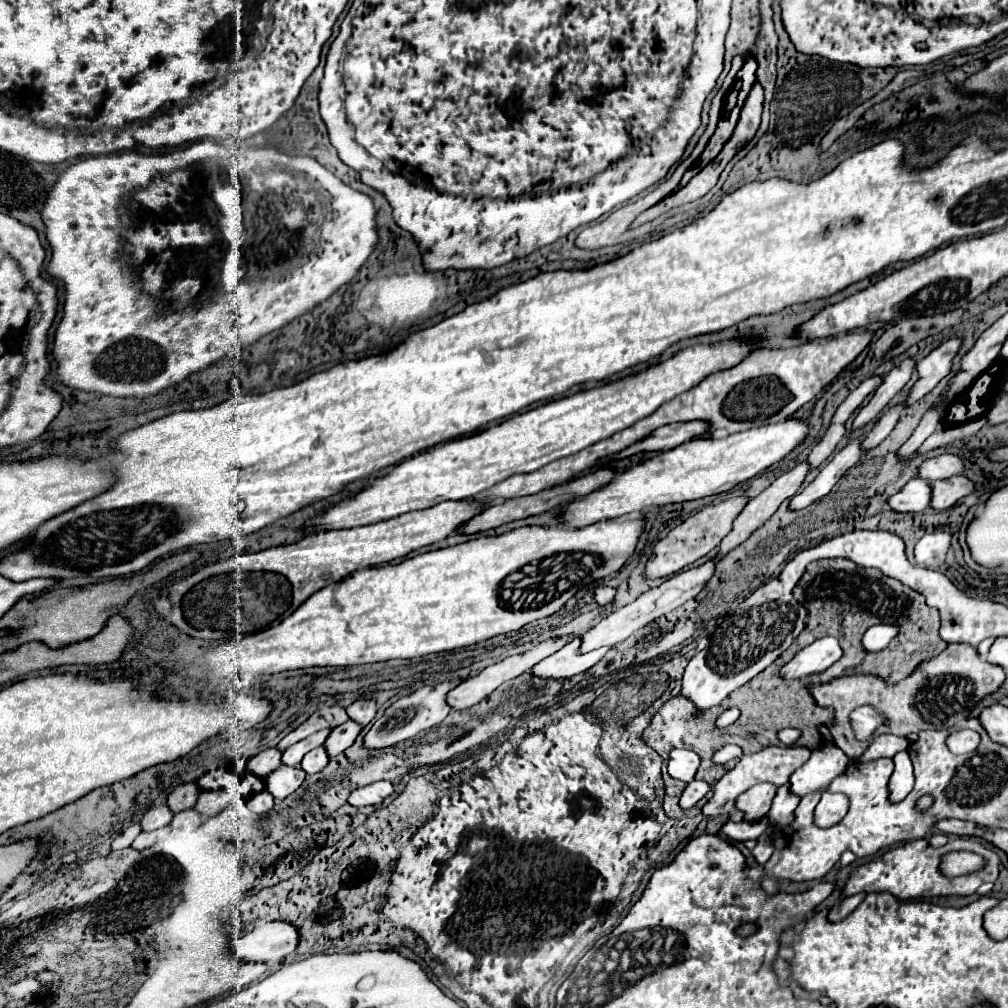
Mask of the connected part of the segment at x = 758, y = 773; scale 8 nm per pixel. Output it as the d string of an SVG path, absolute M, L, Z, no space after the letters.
M769 746L769 748L763 748L761 752L757 754L751 754L751 756L743 756L735 770L729 770L713 788L713 798L705 804L702 808L702 814L704 816L717 816L717 814L729 814L733 822L741 822L744 818L744 813L735 810L735 798L745 792L747 788L755 786L755 784L761 784L761 782L769 782L769 784L775 784L777 788L787 784L789 782L789 776L799 768L803 766L807 760L809 760L811 752L807 752L807 748L795 748L795 746Z

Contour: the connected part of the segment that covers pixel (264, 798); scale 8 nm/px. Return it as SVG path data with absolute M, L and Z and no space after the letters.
M263 790L263 792L259 792L259 794L255 794L255 796L251 796L249 800L247 800L247 808L251 810L251 812L255 812L255 814L265 814L265 812L269 812L271 808L273 808L273 798L271 798L271 794L267 792L267 790Z

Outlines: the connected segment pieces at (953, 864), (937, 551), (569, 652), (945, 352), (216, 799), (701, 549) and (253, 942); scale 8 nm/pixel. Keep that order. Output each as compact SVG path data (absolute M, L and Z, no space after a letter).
M949 852L943 858L941 870L945 876L961 876L975 872L983 866L983 858L973 852Z
M937 530L937 532L925 534L915 546L915 562L919 566L927 566L929 562L937 560L949 550L949 542L951 542L951 536L947 532Z
M573 638L569 644L565 644L559 652L543 658L533 672L541 678L567 678L575 676L579 672L589 670L593 664L597 664L609 650L607 648L597 648L585 654L579 654L581 648L581 638Z
M949 338L945 340L941 346L937 346L935 350L931 350L925 358L921 358L917 362L917 382L913 384L909 396L907 396L907 406L911 406L913 402L917 402L919 398L923 398L927 392L931 392L935 388L935 384L949 374L951 370L951 360L957 354L961 346L961 340L957 338Z
M203 790L199 794L199 800L195 804L195 810L203 818L211 818L211 816L219 814L227 804L229 804L227 792L223 792L223 790Z
M737 494L721 504L711 504L705 506L703 510L691 514L687 520L683 520L679 526L675 526L665 538L661 538L655 546L653 556L647 562L647 578L669 578L671 574L687 568L689 564L693 564L695 560L707 556L713 548L719 546L719 542L723 540L723 536L727 534L727 530L731 530L731 522L735 520L735 514L739 514L739 510L747 504L749 498Z
M267 922L231 940L231 954L239 962L277 964L297 948L299 932L287 922Z

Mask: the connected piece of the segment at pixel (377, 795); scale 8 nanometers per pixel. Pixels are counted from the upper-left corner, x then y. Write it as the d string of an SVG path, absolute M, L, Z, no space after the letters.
M381 780L381 782L373 782L369 786L353 790L349 794L349 804L355 806L355 808L377 806L377 804L381 804L391 794L393 794L393 784L387 782L387 780Z

